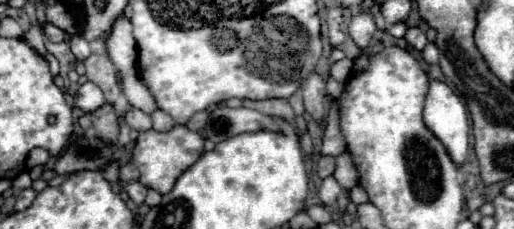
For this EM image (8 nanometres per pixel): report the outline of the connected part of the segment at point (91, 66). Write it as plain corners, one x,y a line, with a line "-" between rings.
92,54
86,62
86,78
98,88
112,88
112,104
120,98
122,90
118,86
118,70
106,54

